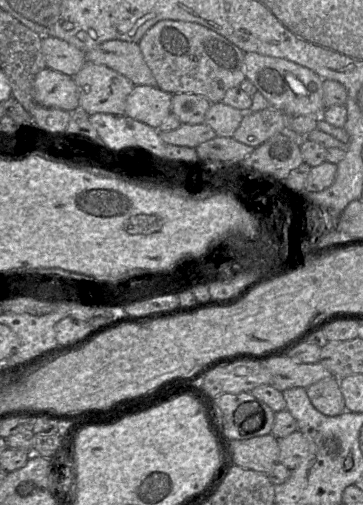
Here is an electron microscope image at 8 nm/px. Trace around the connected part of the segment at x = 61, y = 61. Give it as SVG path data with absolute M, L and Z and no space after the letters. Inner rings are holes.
M42 37L42 51L47 68L69 77L75 76L86 63L85 53L57 38Z

